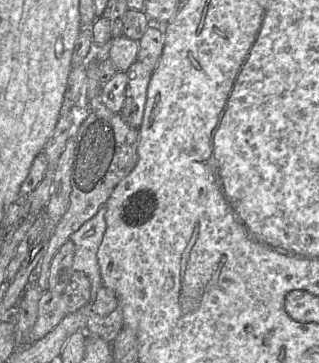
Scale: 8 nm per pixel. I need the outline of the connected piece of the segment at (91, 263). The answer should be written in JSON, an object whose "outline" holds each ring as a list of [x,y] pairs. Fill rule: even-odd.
{"outline":[[[106,205],[102,206],[91,219],[69,237],[69,240],[74,243],[74,271],[80,271],[89,278],[91,299],[95,297],[102,286],[97,255],[106,231],[106,212]]]}

